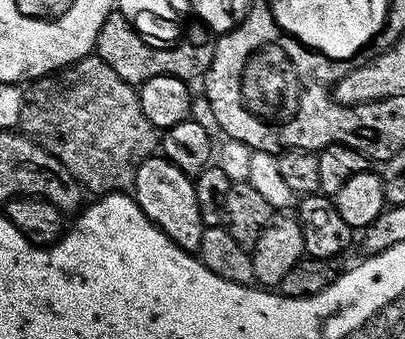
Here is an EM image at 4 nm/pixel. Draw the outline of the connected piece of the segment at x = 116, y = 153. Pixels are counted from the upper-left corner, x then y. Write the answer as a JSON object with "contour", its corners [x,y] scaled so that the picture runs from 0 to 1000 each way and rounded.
{"contour":[[[235,159],[212,162],[180,189],[77,239],[49,286],[44,378],[84,422],[104,431],[104,442],[143,466],[143,478],[153,478],[153,490],[163,490],[163,501],[173,501],[173,513],[215,563],[220,555],[244,572],[323,558],[341,490],[390,437],[390,383],[370,348],[351,336],[343,268],[291,230],[291,218],[281,218],[281,206],[272,206],[272,195],[262,195],[262,183]]]}

